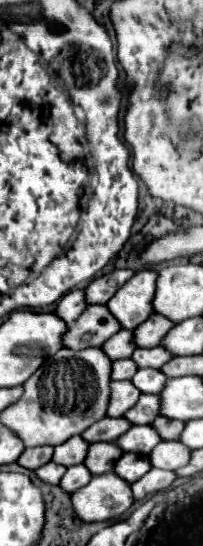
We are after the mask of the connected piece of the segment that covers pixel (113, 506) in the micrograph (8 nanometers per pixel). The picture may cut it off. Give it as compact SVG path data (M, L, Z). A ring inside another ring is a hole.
M114 473L104 477L92 477L88 485L78 489L72 497L72 509L84 523L108 521L120 517L132 505L132 491L126 481L120 481Z

